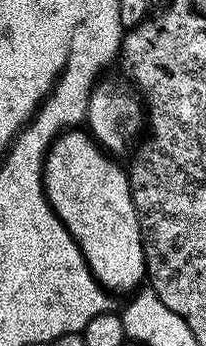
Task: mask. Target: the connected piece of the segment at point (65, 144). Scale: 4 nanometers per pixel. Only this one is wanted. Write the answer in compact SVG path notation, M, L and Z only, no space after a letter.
M70 127L65 132L57 134L48 153L45 154L45 197L57 218L65 224L67 231L75 239L97 283L114 294L128 294L146 280L145 252L133 192L129 186L129 174L109 158L112 156L102 149L88 132L80 133L81 131L80 128Z

